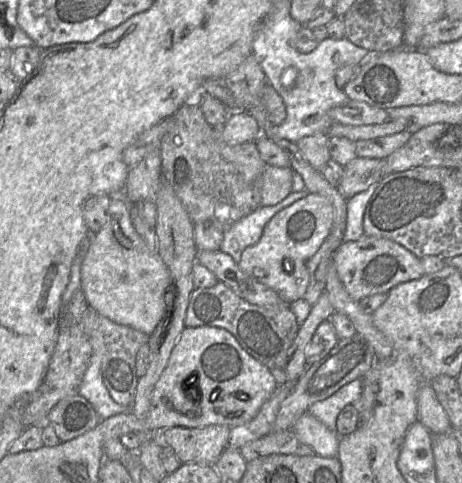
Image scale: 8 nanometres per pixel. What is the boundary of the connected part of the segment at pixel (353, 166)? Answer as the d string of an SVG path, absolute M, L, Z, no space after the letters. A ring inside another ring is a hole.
M356 157L343 167L338 189L346 199L366 190L386 176L385 159Z

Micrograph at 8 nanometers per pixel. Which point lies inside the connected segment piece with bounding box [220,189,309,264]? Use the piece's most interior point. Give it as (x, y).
(245, 232)

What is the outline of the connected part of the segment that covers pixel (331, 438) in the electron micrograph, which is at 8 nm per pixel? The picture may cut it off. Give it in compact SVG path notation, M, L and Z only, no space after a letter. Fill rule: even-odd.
M309 412L302 414L291 430L299 441L313 449L315 455L336 457L340 436Z

